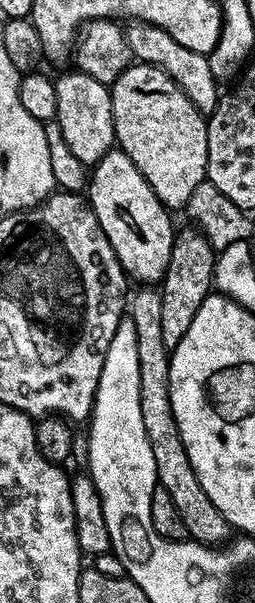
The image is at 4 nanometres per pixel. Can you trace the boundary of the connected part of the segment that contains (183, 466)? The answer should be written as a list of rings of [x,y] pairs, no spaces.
[[[139,286],[129,296],[129,319],[133,322],[133,330],[137,330],[137,366],[141,370],[141,422],[145,426],[145,434],[149,438],[146,451],[151,455],[151,464],[155,467],[158,487],[169,490],[181,519],[185,522],[188,537],[199,544],[223,546],[232,539],[231,524],[213,506],[209,494],[201,482],[197,482],[197,474],[189,462],[189,454],[185,450],[185,442],[181,442],[181,434],[177,430],[177,418],[173,418],[173,402],[169,398],[169,374],[171,373],[171,354],[165,346],[161,334],[161,294],[155,286]]]

